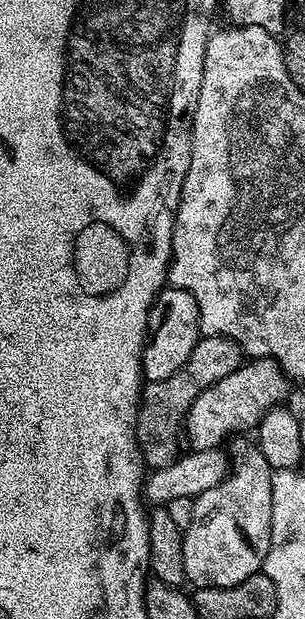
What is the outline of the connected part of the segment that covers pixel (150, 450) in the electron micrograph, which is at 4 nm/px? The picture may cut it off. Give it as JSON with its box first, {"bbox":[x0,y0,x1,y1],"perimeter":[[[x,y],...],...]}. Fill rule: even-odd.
{"bbox":[136,336,242,470],"perimeter":[[[201,336],[200,342],[190,351],[190,359],[170,379],[150,381],[143,386],[140,394],[140,410],[136,412],[136,441],[140,445],[140,456],[149,470],[161,469],[170,463],[174,463],[178,456],[176,450],[176,432],[181,432],[188,409],[194,403],[196,396],[209,385],[213,385],[220,377],[230,375],[242,364],[240,347],[235,345],[229,337]]]}

